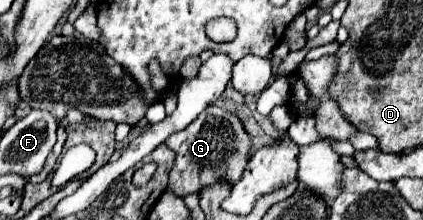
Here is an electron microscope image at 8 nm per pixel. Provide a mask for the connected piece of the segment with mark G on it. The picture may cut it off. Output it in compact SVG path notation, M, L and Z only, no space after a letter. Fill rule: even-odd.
M216 105L206 109L206 113L200 113L186 129L170 135L166 139L166 145L176 151L176 163L170 171L168 189L178 197L184 197L188 193L200 193L200 189L212 185L212 179L218 173L224 175L224 179L230 183L238 181L238 177L242 177L246 161L250 159L250 135L244 131L240 119ZM220 129L224 129L224 135L220 135Z

